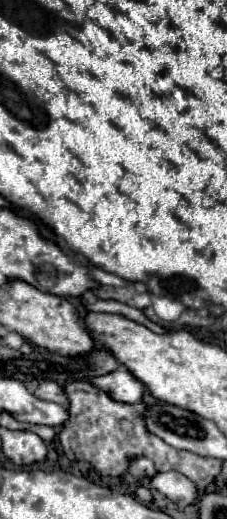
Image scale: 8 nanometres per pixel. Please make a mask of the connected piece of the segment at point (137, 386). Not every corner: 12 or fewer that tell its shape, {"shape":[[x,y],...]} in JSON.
{"shape":[[127,370],[91,378],[115,402],[141,402],[145,386]]}

